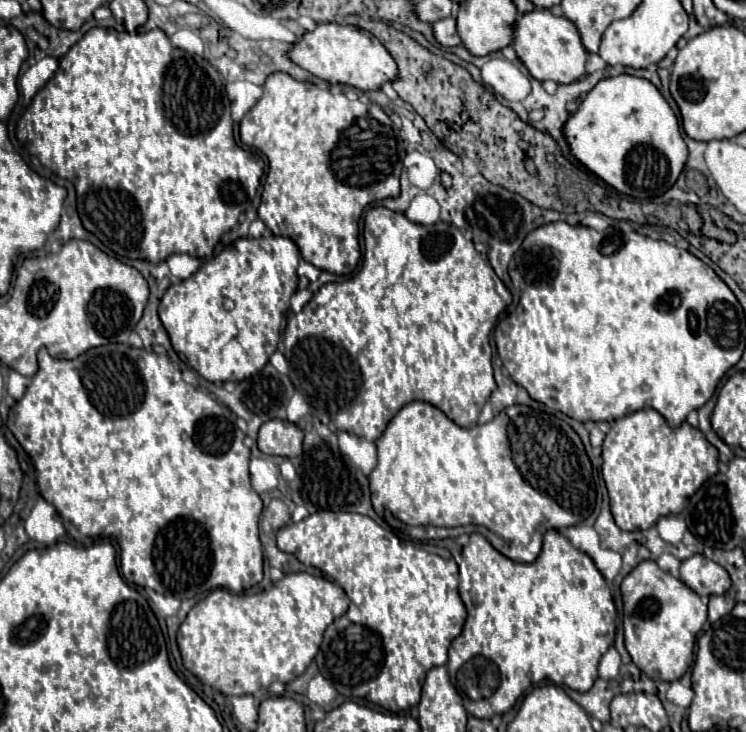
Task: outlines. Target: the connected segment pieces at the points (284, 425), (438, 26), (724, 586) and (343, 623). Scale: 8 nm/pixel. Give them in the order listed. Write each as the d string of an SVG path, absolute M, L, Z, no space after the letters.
M270 419L258 431L258 449L266 455L296 457L302 453L302 429L284 419Z
M446 17L434 23L434 37L440 45L452 47L452 45L460 45L460 37L456 33L456 19L454 17Z
M692 555L680 565L680 579L698 595L724 595L730 589L730 577L724 567L706 559L704 555Z
M320 511L320 513L314 513L314 515L306 517L300 523L290 523L290 525L282 527L278 531L278 549L284 551L284 553L290 553L290 555L296 555L304 565L318 567L332 581L336 581L346 591L346 595L350 599L348 613L334 623L338 631L332 631L326 637L324 645L322 645L320 671L322 671L322 675L328 681L332 681L332 685L336 687L336 691L342 693L344 697L370 699L372 703L376 703L376 705L380 705L380 707L384 707L388 711L402 711L402 709L408 709L408 707L418 705L418 701L420 701L420 689L422 689L422 683L424 683L424 677L426 677L428 669L438 667L438 665L446 665L448 647L450 647L452 639L460 635L462 625L464 625L464 619L466 619L466 609L464 609L464 603L462 603L462 599L458 595L458 565L456 565L454 557L450 555L450 551L444 549L444 547L438 547L425 542L403 541L393 531L382 529L370 517L364 517L364 515L358 515L358 513L344 513L344 511L338 511L338 513L334 513L334 511Z

